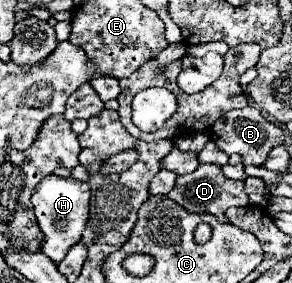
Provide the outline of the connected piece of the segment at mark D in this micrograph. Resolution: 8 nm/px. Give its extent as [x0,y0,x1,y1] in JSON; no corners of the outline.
[168,164,248,222]

